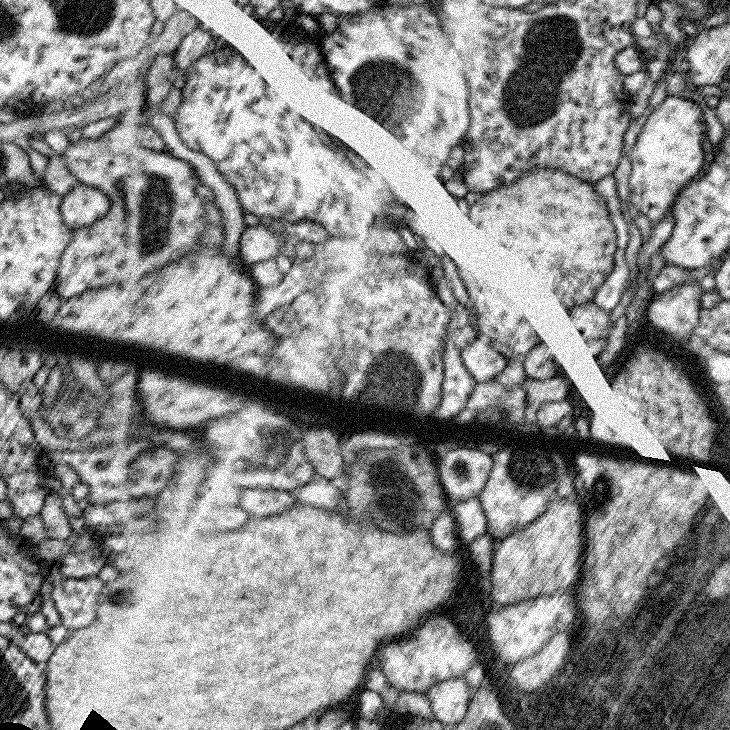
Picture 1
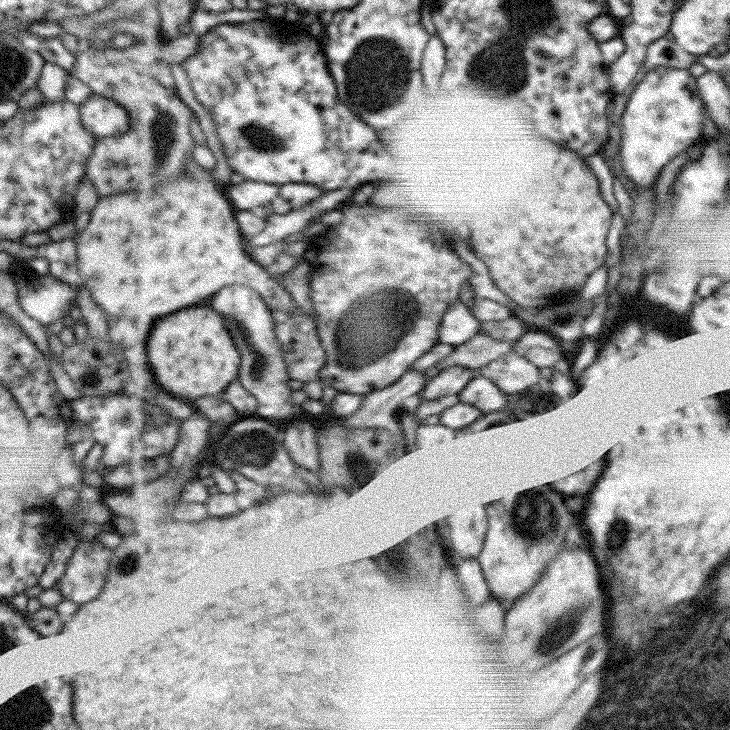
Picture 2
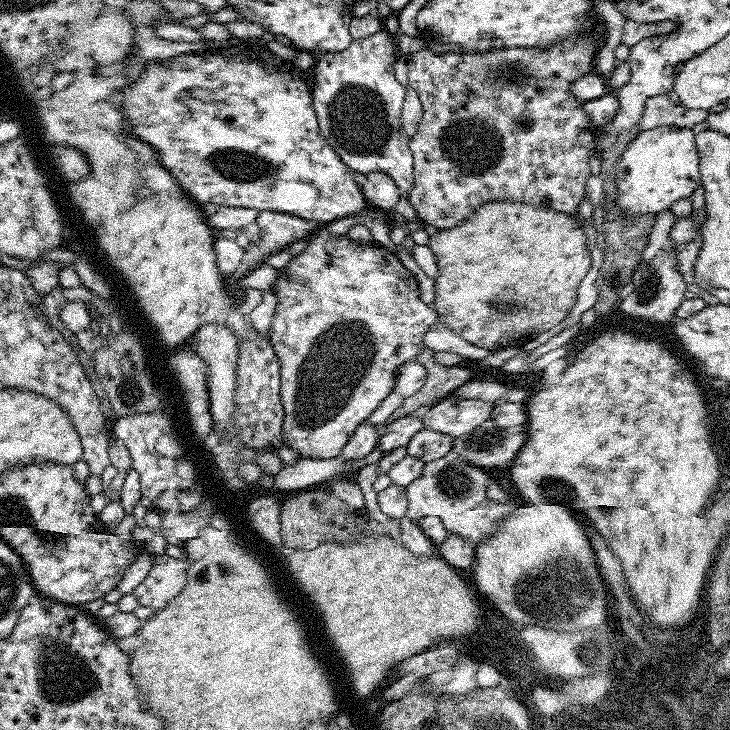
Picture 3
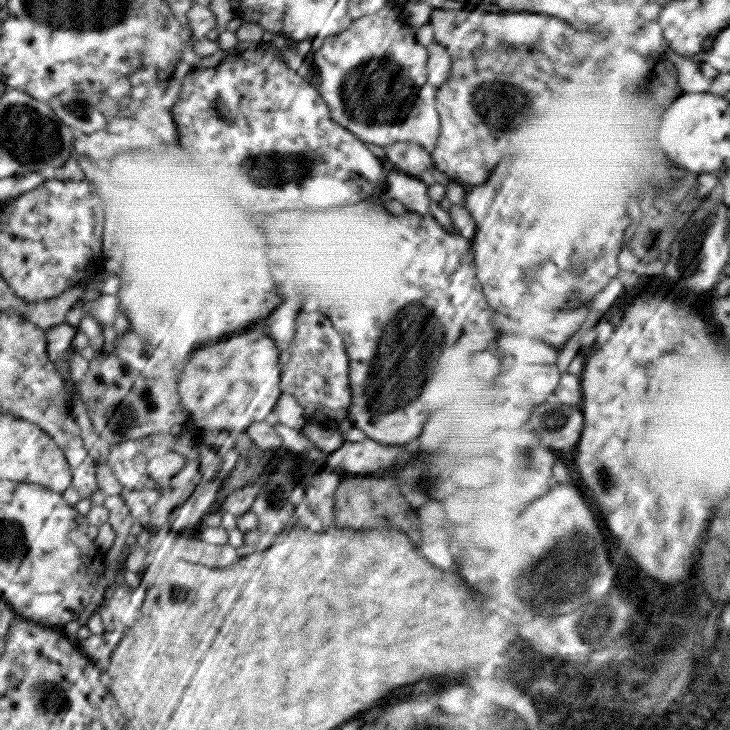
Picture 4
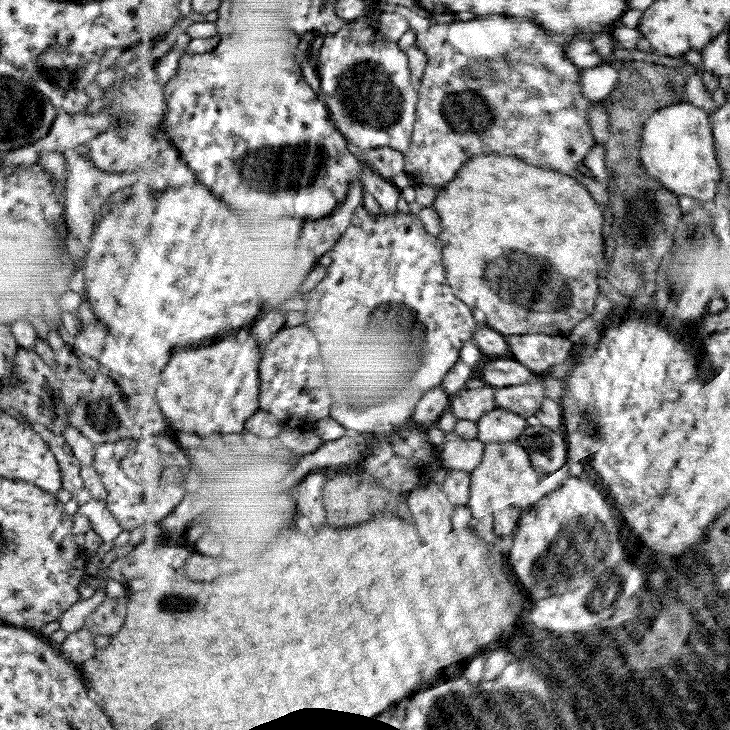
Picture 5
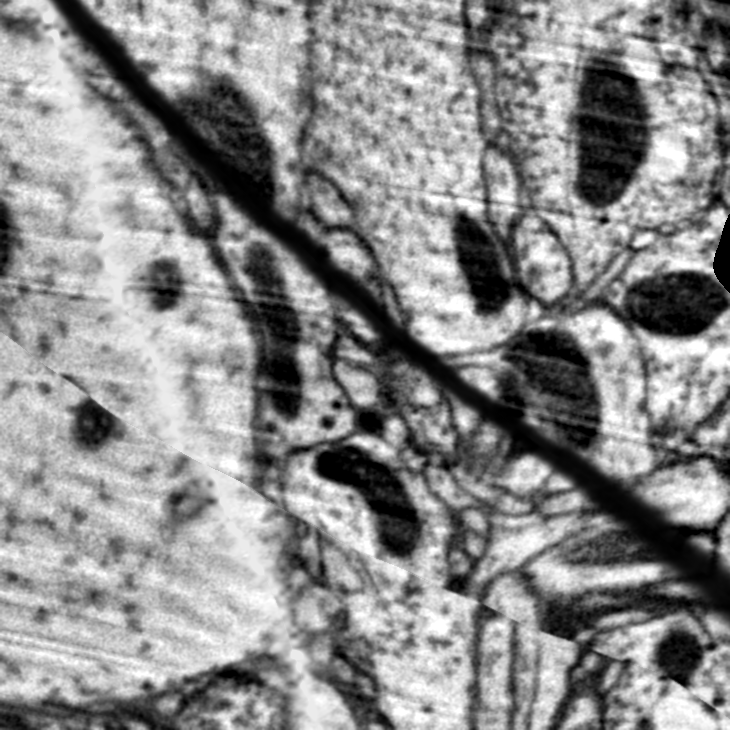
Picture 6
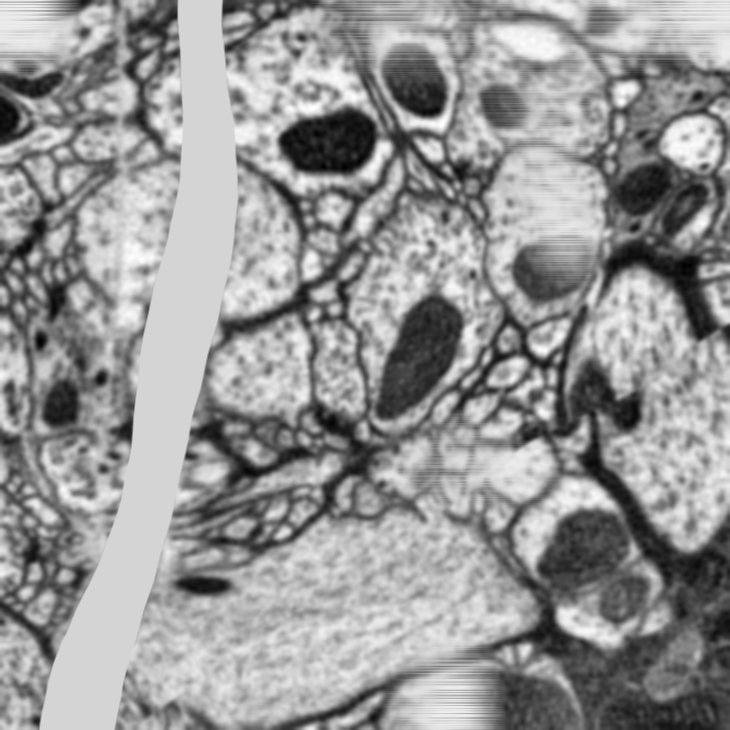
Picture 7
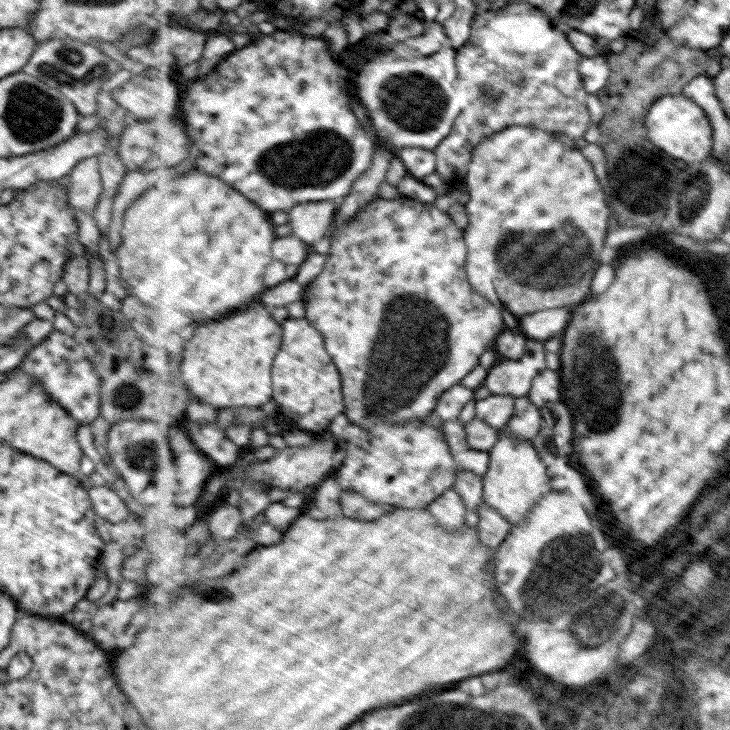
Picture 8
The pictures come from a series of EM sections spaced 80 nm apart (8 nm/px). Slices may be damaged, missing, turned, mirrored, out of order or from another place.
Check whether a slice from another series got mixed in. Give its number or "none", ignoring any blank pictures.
6

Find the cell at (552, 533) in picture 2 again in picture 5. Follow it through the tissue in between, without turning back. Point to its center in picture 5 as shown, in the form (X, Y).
(506, 484)

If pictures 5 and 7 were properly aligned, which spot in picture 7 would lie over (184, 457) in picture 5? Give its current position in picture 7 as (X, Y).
(231, 454)

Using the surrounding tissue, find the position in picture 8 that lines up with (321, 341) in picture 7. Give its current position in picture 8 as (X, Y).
(285, 341)

